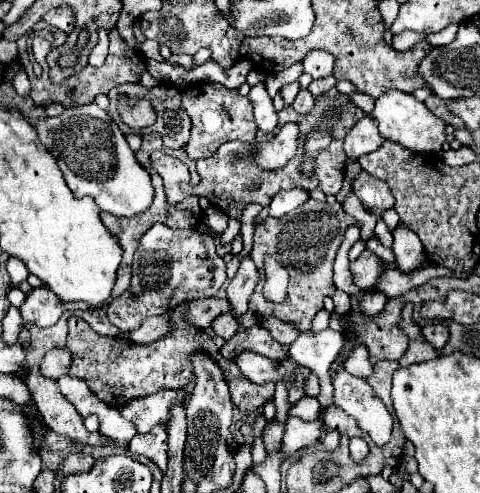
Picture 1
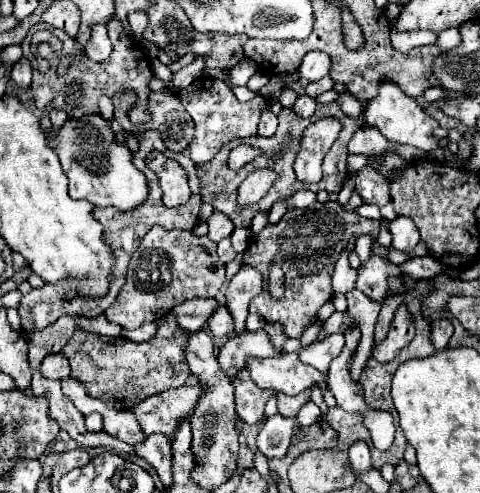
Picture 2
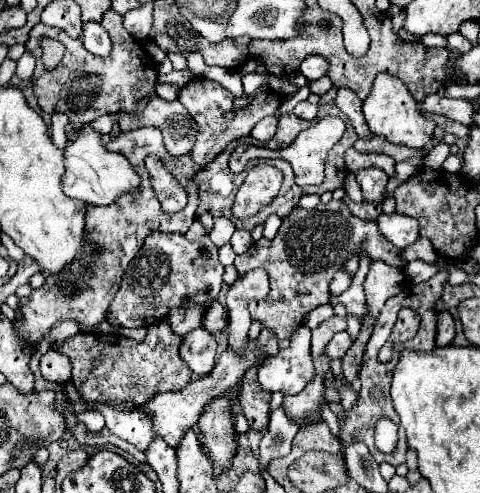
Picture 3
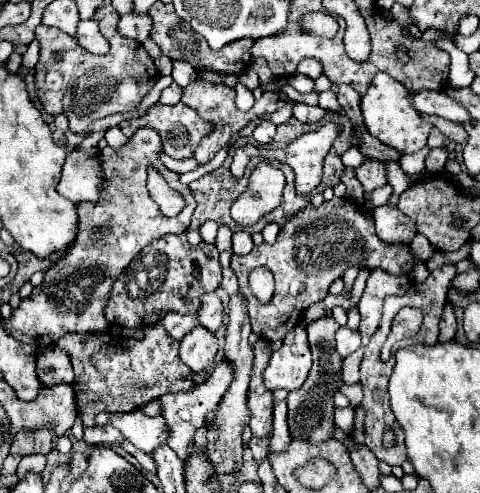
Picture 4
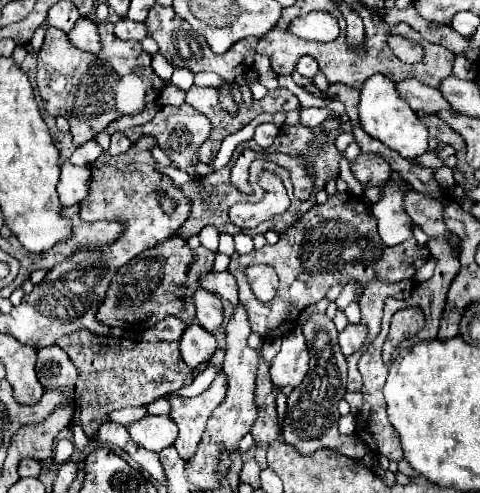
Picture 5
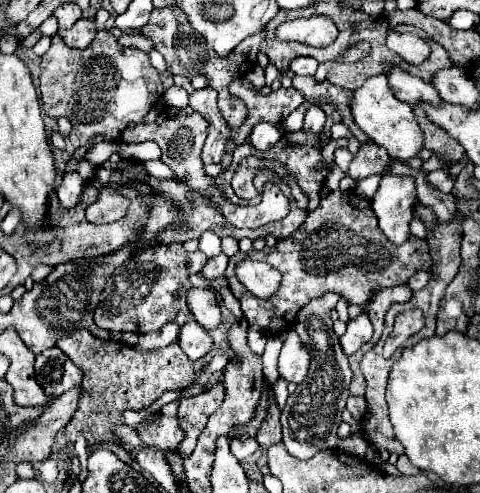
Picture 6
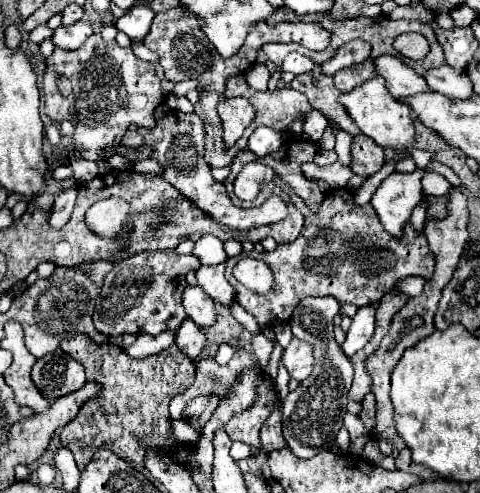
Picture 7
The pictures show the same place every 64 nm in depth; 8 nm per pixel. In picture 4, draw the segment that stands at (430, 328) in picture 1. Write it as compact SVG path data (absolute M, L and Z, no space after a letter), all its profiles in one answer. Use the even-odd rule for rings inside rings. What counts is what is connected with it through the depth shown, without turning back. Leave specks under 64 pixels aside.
M446 306L444 308L444 314L442 314L442 320L440 320L440 336L438 336L438 342L448 342L452 340L456 334L456 318L454 318L454 310L452 306Z

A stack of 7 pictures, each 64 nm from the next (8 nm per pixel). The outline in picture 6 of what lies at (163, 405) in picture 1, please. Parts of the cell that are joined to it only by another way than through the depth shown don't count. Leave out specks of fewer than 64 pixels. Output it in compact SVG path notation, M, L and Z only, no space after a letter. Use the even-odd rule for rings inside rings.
M216 384L210 390L198 394L198 396L190 396L190 398L182 398L178 404L178 424L184 430L184 440L178 446L178 452L182 458L188 458L194 448L196 448L196 440L200 436L200 432L206 426L206 420L210 418L210 414L222 404L224 400L224 384Z

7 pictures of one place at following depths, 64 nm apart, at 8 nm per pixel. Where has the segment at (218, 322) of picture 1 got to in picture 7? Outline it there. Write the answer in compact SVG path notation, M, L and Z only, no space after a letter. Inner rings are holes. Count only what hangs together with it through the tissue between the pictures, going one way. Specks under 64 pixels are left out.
M188 286L182 296L182 304L186 308L186 314L202 328L216 324L216 304L214 300L200 288L200 286Z

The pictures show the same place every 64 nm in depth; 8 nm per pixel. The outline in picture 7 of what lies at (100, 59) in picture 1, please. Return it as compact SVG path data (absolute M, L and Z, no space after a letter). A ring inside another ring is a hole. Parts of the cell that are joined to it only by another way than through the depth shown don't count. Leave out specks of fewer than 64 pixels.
M78 20L78 22L72 24L72 26L60 26L60 28L56 28L52 40L54 40L54 44L60 46L60 48L76 50L76 48L80 48L92 34L94 34L92 24L90 24L88 20Z

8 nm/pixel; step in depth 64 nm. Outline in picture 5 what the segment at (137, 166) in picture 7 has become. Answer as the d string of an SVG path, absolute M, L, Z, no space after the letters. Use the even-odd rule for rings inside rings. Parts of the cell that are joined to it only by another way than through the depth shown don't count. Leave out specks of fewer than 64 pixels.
M157 163L156 170L158 170L160 174L166 174L178 186L183 185L187 182L191 182L193 180L193 178L189 174L173 166L162 166L161 164Z

